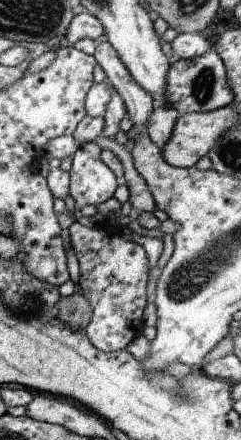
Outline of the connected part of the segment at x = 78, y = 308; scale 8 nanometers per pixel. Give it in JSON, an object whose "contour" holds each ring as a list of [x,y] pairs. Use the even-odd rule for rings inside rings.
{"contour":[[[76,290],[72,295],[61,296],[56,305],[59,311],[57,317],[66,327],[72,331],[85,331],[93,313],[82,292]]]}

